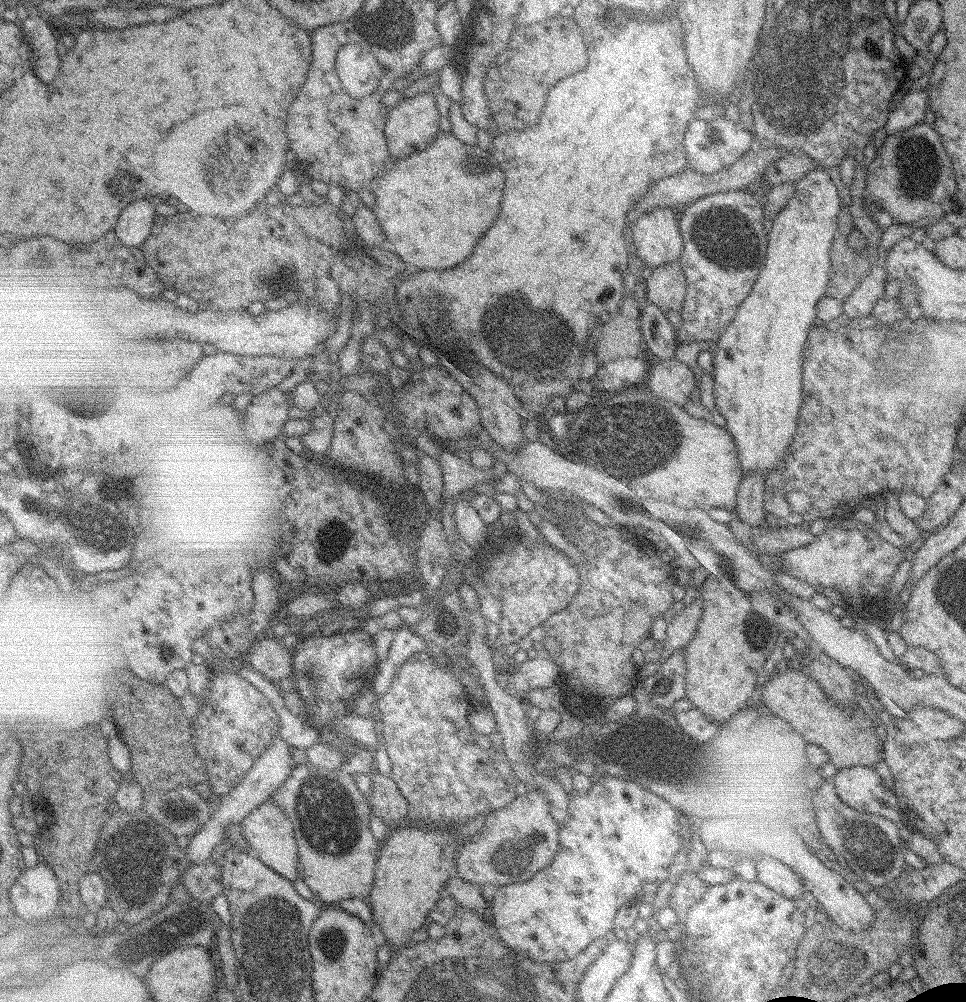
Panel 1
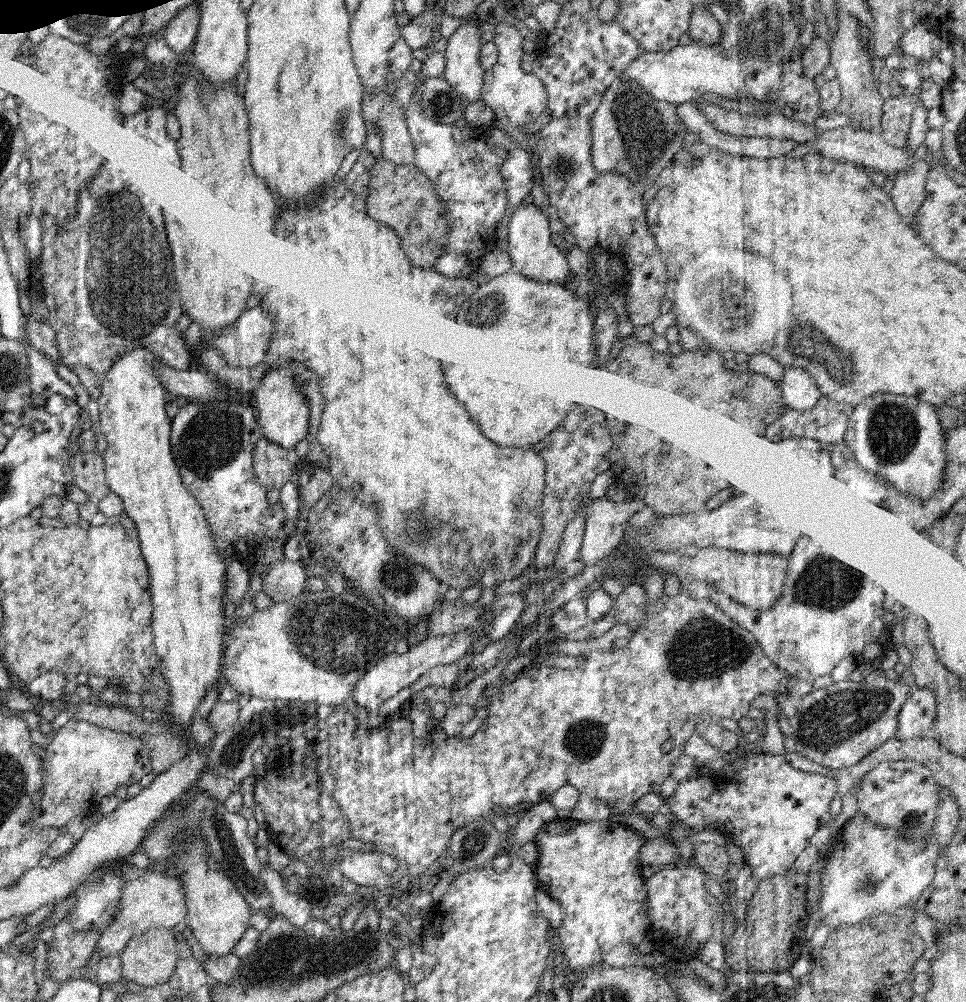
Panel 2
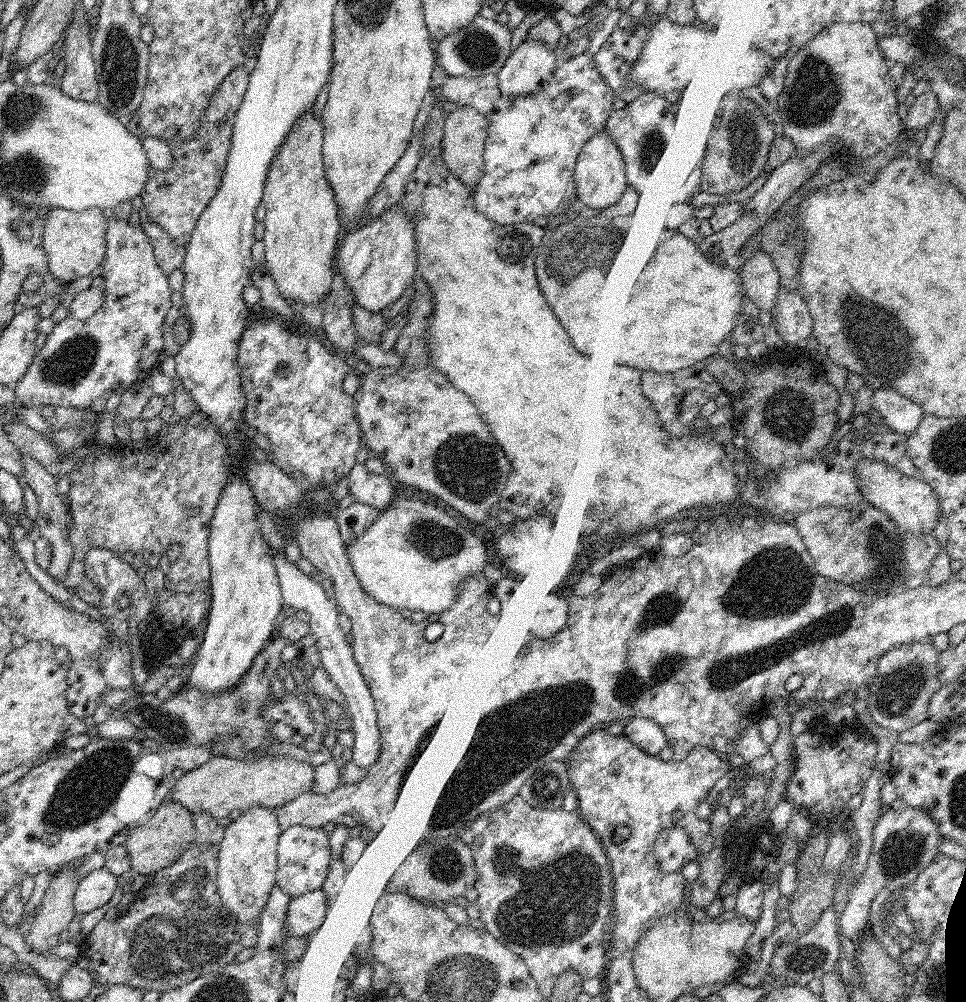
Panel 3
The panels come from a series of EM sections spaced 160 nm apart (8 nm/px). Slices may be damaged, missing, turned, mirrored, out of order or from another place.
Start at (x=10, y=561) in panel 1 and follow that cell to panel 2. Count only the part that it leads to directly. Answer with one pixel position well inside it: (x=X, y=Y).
(x=948, y=817)

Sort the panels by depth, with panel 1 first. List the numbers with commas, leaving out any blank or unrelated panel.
1, 2, 3

